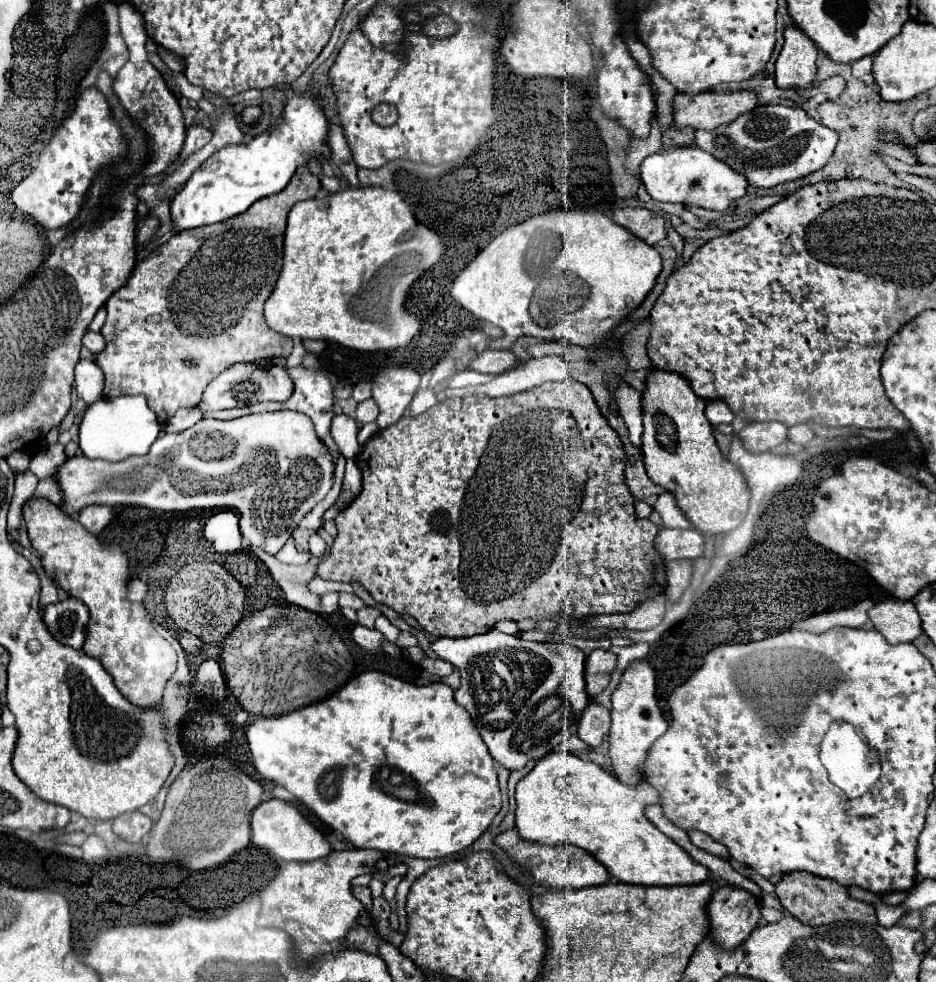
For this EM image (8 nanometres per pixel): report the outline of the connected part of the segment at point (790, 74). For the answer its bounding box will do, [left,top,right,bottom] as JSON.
[775,27,817,89]

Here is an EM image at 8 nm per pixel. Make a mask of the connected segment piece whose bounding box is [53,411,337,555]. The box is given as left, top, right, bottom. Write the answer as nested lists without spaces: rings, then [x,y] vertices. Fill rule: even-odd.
[[[275,411],[275,413],[257,413],[257,415],[247,415],[247,417],[239,417],[239,419],[231,419],[231,421],[217,421],[217,419],[207,419],[203,417],[201,421],[197,421],[193,427],[181,431],[181,433],[163,433],[153,445],[151,451],[143,457],[129,457],[121,463],[105,463],[105,461],[97,461],[97,459],[87,459],[85,455],[75,455],[69,457],[65,463],[61,463],[55,469],[55,479],[57,485],[61,489],[61,497],[63,497],[63,511],[67,515],[75,515],[79,513],[83,507],[89,505],[139,505],[139,507],[147,507],[147,509],[157,509],[157,511],[189,511],[189,509],[231,509],[235,513],[239,513],[239,529],[243,535],[243,541],[247,541],[253,547],[263,549],[269,555],[275,555],[281,551],[281,547],[285,545],[285,541],[291,537],[291,533],[295,531],[295,527],[299,525],[299,521],[329,493],[329,489],[333,487],[333,479],[335,479],[335,459],[329,453],[329,449],[325,447],[325,443],[319,441],[315,427],[311,423],[311,419],[307,415],[295,413],[295,411]]]

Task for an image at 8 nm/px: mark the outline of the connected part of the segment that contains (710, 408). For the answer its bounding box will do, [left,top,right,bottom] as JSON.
[705,401,733,425]

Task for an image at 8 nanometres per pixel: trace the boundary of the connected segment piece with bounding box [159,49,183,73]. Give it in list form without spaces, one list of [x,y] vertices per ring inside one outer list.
[[[159,49],[159,57],[167,63],[167,67],[169,67],[169,69],[173,69],[173,71],[177,71],[177,73],[181,73],[181,71],[183,71],[183,63],[181,63],[181,59],[177,59],[177,55],[173,55],[171,51]]]

